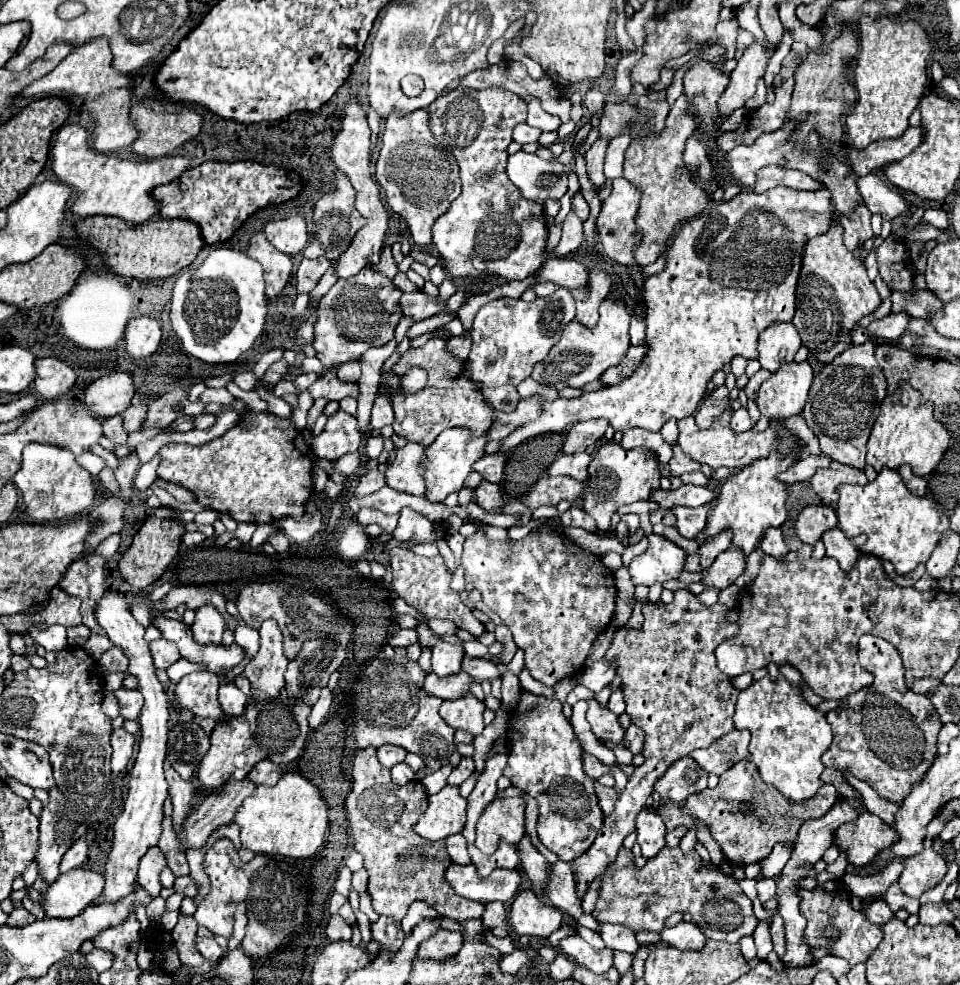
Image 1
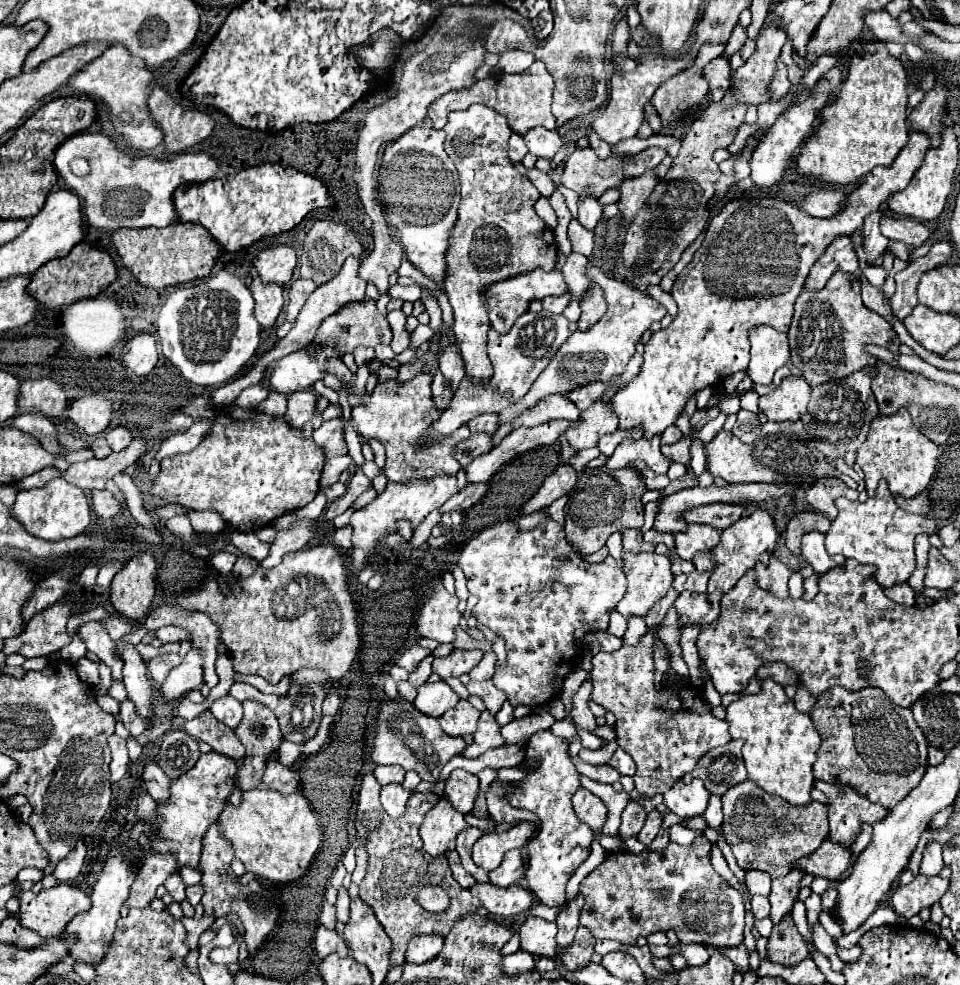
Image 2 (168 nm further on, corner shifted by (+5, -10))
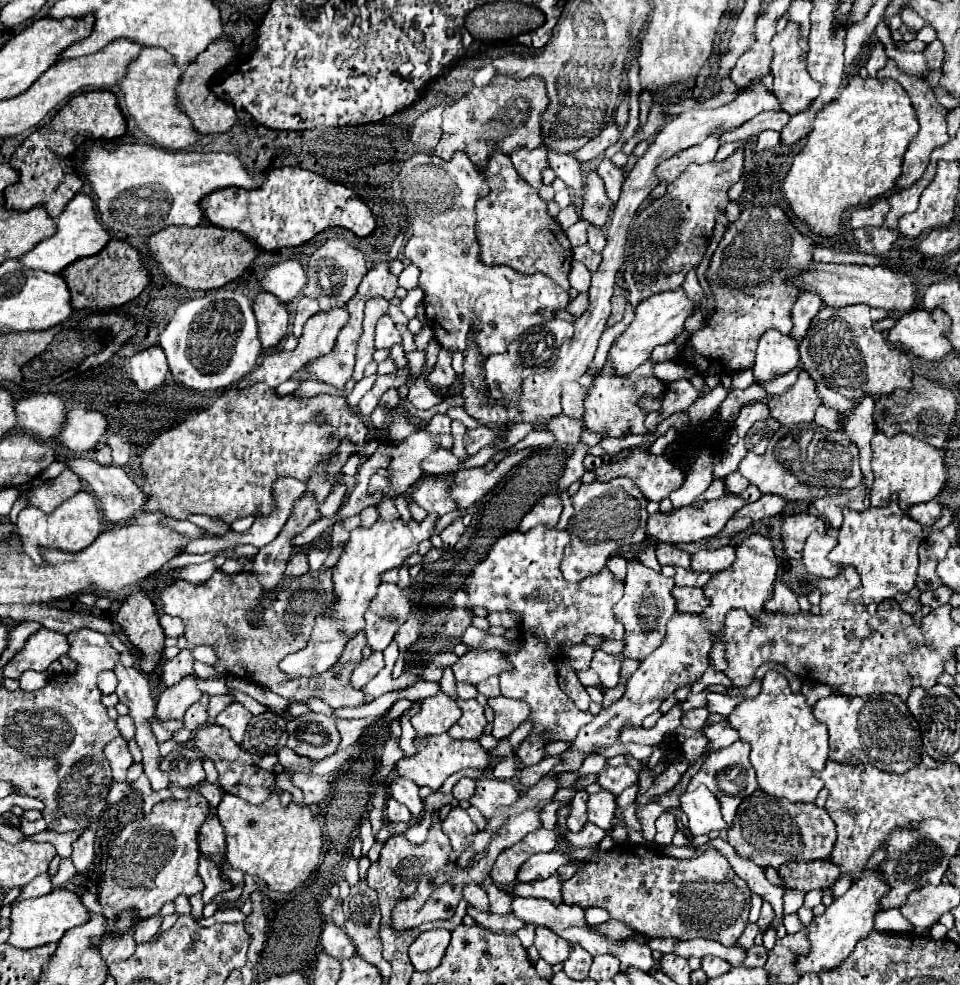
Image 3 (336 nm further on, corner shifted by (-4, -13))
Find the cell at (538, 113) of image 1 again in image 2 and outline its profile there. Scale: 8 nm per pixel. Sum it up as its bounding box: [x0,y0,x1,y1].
[523,127,561,157]

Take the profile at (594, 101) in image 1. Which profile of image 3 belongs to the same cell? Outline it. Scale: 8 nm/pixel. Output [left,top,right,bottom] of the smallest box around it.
[596,158,624,204]

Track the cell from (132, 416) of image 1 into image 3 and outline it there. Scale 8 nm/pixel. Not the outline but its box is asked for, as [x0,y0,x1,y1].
[106,436,130,468]

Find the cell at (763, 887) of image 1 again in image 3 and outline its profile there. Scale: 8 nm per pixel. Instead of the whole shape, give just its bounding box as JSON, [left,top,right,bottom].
[758,902,774,930]

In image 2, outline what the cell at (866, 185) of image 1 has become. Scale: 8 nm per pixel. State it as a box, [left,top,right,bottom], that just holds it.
[881,213,931,247]

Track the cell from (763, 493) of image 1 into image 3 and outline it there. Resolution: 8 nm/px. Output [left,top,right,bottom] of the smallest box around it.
[702,534,776,672]

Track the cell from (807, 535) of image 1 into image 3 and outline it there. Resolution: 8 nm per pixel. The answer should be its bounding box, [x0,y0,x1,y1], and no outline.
[782,514,826,560]

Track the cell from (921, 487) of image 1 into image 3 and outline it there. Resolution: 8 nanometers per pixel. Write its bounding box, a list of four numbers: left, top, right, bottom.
[908,500,940,526]

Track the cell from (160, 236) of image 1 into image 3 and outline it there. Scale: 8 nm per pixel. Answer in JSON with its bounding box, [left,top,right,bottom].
[148,224,262,290]

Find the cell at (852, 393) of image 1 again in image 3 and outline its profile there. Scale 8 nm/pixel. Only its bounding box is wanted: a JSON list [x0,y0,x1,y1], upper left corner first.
[844,396,874,488]

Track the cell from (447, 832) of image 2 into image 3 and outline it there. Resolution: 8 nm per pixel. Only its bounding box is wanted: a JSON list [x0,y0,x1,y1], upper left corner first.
[442,808,476,862]

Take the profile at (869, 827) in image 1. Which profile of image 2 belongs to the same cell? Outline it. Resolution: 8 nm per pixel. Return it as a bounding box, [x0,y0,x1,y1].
[795,837,853,881]

